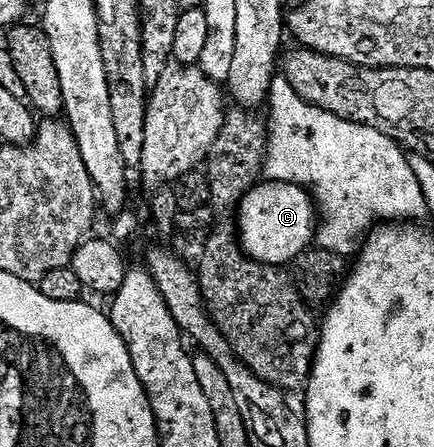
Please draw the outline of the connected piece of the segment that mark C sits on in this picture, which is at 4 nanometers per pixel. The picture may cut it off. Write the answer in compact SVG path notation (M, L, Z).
M266 180L264 183L258 183L250 189L249 194L243 200L241 200L239 208L235 213L235 225L239 230L239 244L254 261L261 261L265 265L275 265L278 267L288 266L291 262L298 257L299 254L304 253L306 249L310 248L314 244L313 233L315 237L315 225L313 229L313 217L315 221L315 204L312 196L306 190L302 189L300 185L288 185L282 181L270 181Z

